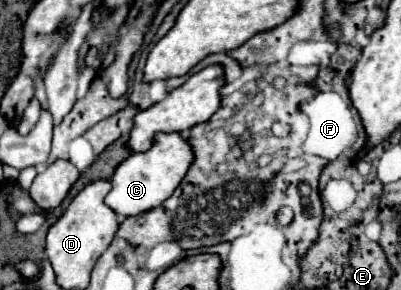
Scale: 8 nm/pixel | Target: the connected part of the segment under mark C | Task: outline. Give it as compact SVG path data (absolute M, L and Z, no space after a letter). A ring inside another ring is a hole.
M156 134L152 140L152 148L140 154L130 154L116 166L114 174L110 176L112 188L106 194L104 204L108 204L108 208L112 208L122 218L148 212L160 206L176 190L176 186L186 176L190 164L192 148L184 138L180 138L180 134Z

